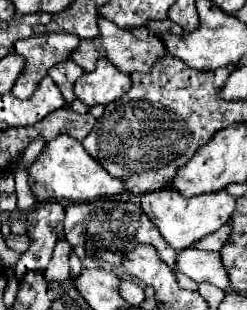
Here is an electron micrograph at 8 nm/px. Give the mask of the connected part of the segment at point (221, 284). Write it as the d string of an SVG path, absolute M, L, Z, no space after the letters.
M190 246L188 250L180 250L176 260L180 272L184 272L194 282L210 282L222 290L230 288L228 270L224 270L220 252L196 250L194 246Z

